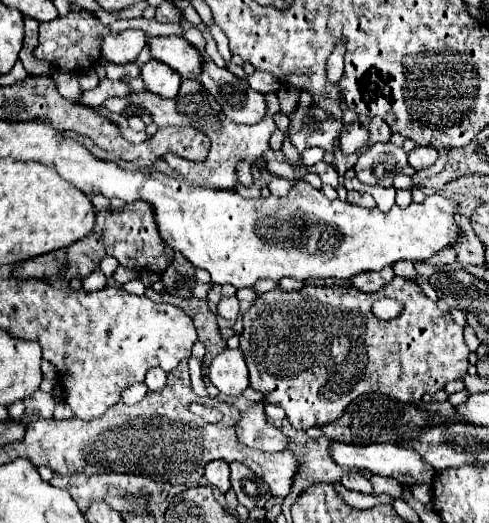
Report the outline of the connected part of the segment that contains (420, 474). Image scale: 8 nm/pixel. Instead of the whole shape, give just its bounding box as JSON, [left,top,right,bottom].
[330,442,434,484]

